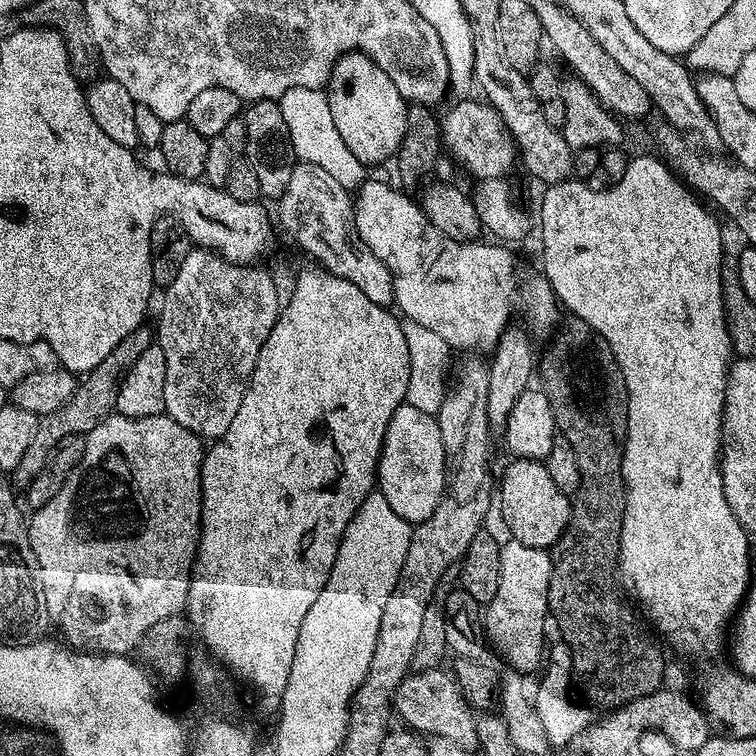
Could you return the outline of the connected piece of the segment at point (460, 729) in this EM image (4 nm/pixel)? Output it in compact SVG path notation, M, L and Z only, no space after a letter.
M443 667L428 668L424 672L413 671L405 676L394 693L394 712L417 734L429 732L430 735L436 736L432 738L439 738L469 750L477 747L478 724L474 718L472 721L473 709L464 701L464 695L461 694L455 679Z

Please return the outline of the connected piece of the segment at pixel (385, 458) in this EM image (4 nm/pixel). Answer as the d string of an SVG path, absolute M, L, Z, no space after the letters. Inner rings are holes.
M411 402L400 404L383 438L377 468L377 487L399 517L411 524L424 521L437 508L447 483L445 450L436 416L415 409Z

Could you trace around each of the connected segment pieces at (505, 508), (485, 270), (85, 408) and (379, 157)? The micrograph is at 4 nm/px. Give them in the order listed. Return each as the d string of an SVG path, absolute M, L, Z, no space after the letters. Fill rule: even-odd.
M539 460L511 461L512 465L498 480L498 508L500 516L508 527L508 536L522 542L522 546L551 549L562 538L572 517L572 500L550 478L547 463Z
M373 178L361 184L354 196L354 231L360 243L369 248L388 268L394 286L395 307L400 307L408 320L426 326L426 330L434 330L434 334L441 336L453 349L477 348L484 352L480 354L491 353L496 347L504 329L509 327L508 315L512 312L512 303L519 296L520 308L524 311L523 323L537 337L547 337L561 323L562 305L543 274L530 277L520 288L520 280L516 277L516 256L511 252L511 247L500 242L480 244L481 242L446 238L424 217L423 207L417 201L415 204L410 197L403 196L408 194L397 188L391 188Z
M151 327L135 328L129 336L122 338L122 342L118 342L118 346L114 346L114 350L110 350L110 354L106 354L106 358L102 358L102 362L98 362L98 366L94 366L94 370L90 370L77 383L76 388L72 391L72 396L62 407L54 410L54 414L43 417L37 423L34 442L30 442L30 450L26 450L26 454L22 454L22 462L18 462L14 473L17 485L20 483L20 486L26 486L30 483L48 465L53 452L60 447L63 440L71 436L84 436L90 430L94 430L94 426L101 424L105 418L113 415L120 383L126 378L130 366L134 366L134 362L138 362L138 357L152 343L154 343L154 332Z
M347 52L345 56L340 56L338 62L334 66L330 78L326 85L326 93L330 106L331 117L334 118L334 125L338 128L338 134L342 136L346 146L350 148L355 158L358 158L365 166L371 166L371 164L380 164L383 160L391 161L395 157L396 152L400 149L400 143L402 142L402 134L406 134L406 110L408 104L402 94L398 94L398 86L394 86L394 82L390 82L390 77L386 75L386 70L382 70L370 59L366 54L361 52Z

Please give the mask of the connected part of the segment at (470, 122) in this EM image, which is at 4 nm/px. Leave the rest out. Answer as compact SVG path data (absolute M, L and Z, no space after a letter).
M483 99L460 100L445 116L439 117L442 148L461 169L476 176L477 181L498 179L515 165L518 149L515 140L508 133L503 120L491 104Z

